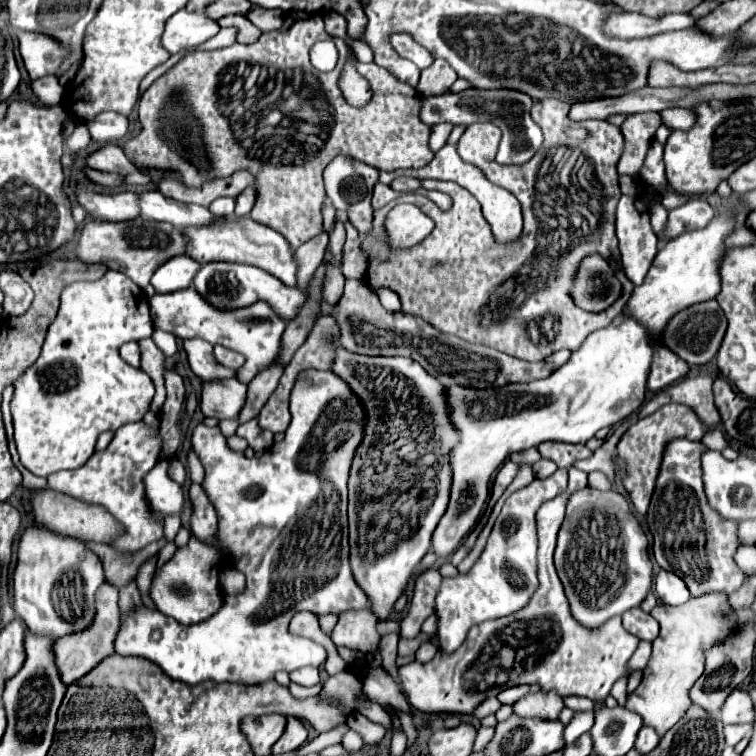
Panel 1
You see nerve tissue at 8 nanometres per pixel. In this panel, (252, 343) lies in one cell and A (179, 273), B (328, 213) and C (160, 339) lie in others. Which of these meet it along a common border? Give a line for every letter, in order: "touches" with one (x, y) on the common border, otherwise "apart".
A: touches (173, 291)
B: apart
C: touches (166, 331)

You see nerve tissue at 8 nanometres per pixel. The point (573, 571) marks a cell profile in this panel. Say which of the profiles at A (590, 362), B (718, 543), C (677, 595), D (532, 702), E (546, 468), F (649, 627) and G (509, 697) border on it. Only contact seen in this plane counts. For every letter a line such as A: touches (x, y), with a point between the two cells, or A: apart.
A: apart
B: touches (649, 546)
C: touches (652, 578)
D: apart
E: apart
F: touches (629, 609)
G: apart

